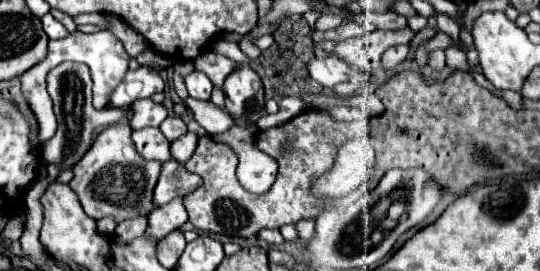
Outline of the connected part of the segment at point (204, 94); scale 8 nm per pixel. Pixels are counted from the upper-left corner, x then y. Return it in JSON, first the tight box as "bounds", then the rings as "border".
{"bounds":[185,70,213,100],"border":[[[195,70],[185,76],[185,84],[187,84],[187,92],[191,98],[195,98],[195,100],[209,100],[211,98],[213,84],[205,74]]]}

